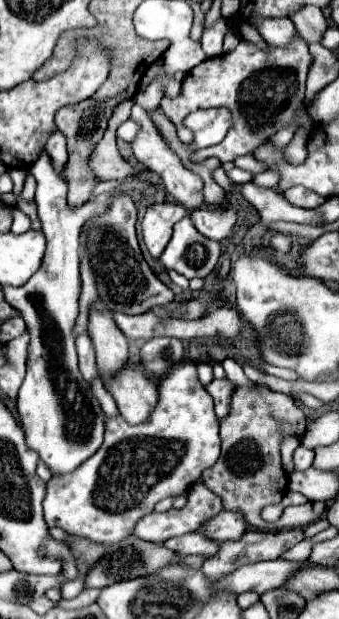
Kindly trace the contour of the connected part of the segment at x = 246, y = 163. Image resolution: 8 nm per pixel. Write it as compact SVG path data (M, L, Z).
M253 155L240 156L234 161L237 168L247 170L253 174L263 172L267 169L266 165L258 161Z

